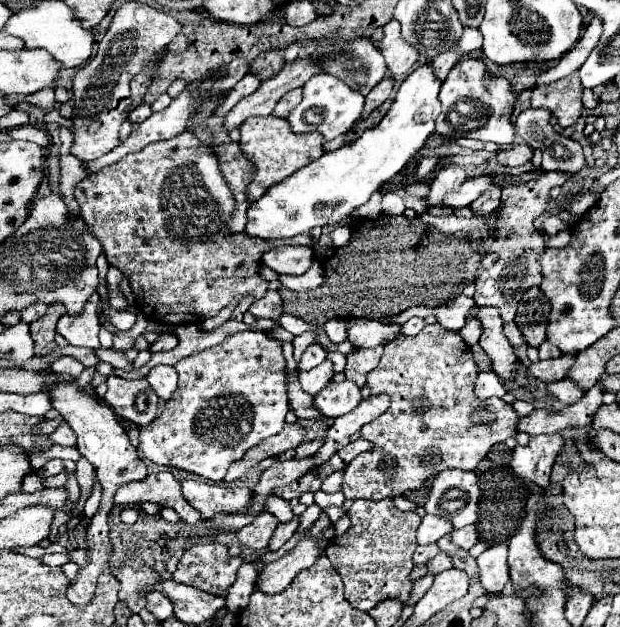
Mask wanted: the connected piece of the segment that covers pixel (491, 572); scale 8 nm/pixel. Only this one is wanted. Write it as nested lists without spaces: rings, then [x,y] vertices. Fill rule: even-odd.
[[[506,544],[490,546],[486,552],[480,554],[480,558],[478,558],[478,568],[480,568],[478,582],[486,590],[486,596],[498,594],[504,588],[504,584],[510,580],[506,558],[508,558]]]

